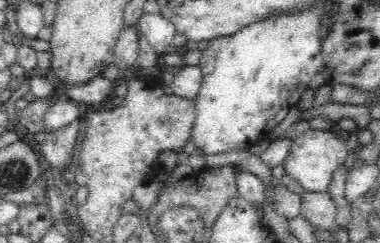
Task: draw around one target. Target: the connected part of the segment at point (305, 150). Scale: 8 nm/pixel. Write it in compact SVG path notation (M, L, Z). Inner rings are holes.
M309 128L292 140L291 151L284 160L285 174L299 182L305 192L327 192L334 173L348 156L348 145L330 130Z

